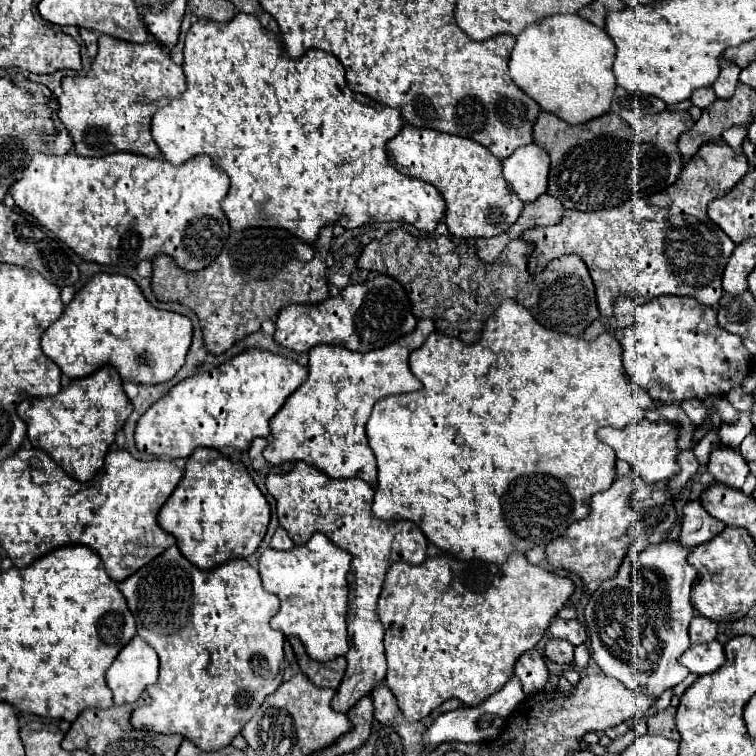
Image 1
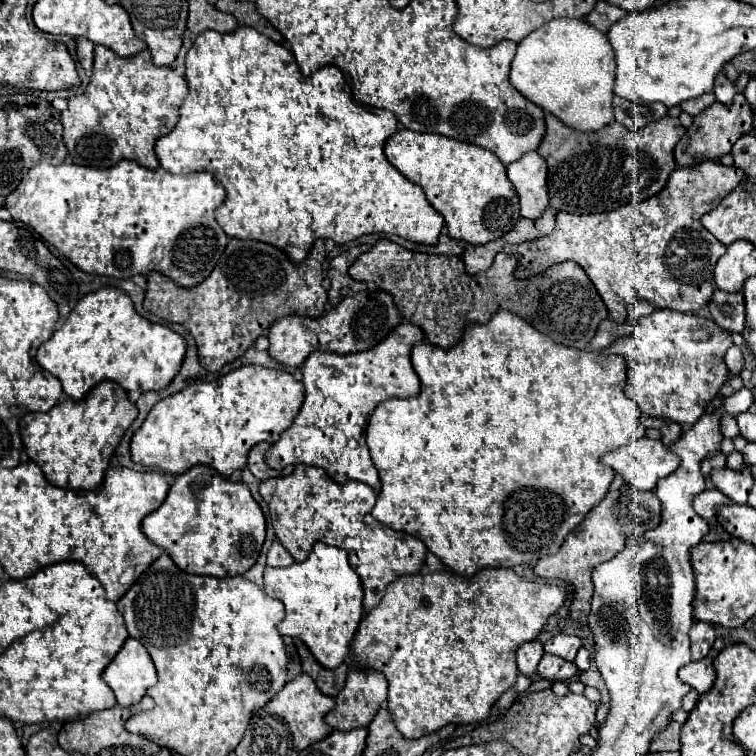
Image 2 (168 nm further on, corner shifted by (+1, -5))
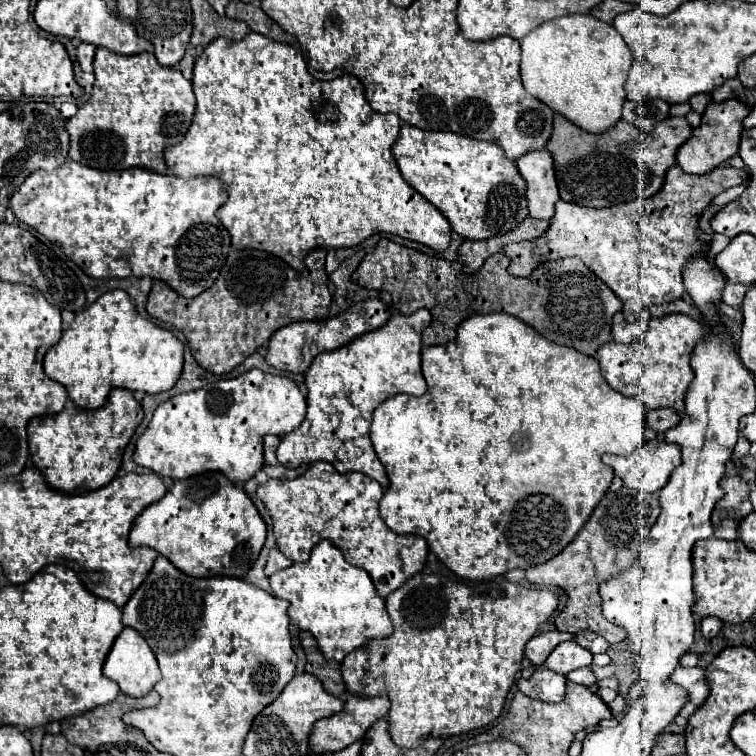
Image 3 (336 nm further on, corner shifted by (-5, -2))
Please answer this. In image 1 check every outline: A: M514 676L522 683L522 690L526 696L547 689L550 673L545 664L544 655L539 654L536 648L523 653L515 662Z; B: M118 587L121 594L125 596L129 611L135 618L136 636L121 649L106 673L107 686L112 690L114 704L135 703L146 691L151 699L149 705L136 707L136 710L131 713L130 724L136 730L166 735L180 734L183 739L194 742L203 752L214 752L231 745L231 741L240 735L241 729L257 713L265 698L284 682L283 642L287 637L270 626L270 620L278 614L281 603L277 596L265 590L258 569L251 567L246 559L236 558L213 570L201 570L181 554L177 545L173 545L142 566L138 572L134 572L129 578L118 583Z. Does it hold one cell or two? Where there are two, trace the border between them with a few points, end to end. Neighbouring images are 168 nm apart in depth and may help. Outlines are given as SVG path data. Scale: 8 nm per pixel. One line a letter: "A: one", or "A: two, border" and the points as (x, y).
A: one
B: two, border (136, 635), (139, 635), (154, 650), (158, 657), (157, 678), (146, 690)

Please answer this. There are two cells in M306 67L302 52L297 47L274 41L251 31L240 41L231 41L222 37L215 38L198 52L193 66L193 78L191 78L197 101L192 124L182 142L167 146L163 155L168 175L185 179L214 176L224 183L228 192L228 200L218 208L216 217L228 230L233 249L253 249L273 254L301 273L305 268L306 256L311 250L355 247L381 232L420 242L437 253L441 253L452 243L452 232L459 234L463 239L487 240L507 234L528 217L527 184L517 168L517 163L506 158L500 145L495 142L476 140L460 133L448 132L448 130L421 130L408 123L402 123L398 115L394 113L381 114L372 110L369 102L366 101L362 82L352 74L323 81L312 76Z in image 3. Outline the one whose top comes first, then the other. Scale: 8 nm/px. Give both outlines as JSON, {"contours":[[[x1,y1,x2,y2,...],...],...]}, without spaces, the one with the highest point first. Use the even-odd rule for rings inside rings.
{"contours":[[[249,31,249,34,240,41,231,41,226,38,215,38,208,46,198,52,193,66,193,92,197,101,194,117,188,132,182,142,167,146,164,150,167,174,179,178,196,178,197,176,214,176,221,179,227,188,228,200,220,206,216,217,222,226,228,230,233,249,261,250,273,254,283,262,287,262,298,273,305,268,305,259,311,250,318,248,351,248,363,243,367,238,384,232,395,236,420,242,429,246,437,253,444,252,452,243,453,232,448,219,438,211,435,206,426,201,421,194,412,189,402,177,392,155,392,145,398,139,402,121,394,113,381,114,372,110,366,101,364,86,352,74,343,75,334,80,317,80,312,76,302,56,302,52,291,44,274,41,267,36]],[[402,123,398,139,392,145,392,155,406,183,435,206,450,222,453,232,463,239,487,240,514,230,528,217,527,184,515,161,506,158,495,142,476,140,460,133,428,131]]]}

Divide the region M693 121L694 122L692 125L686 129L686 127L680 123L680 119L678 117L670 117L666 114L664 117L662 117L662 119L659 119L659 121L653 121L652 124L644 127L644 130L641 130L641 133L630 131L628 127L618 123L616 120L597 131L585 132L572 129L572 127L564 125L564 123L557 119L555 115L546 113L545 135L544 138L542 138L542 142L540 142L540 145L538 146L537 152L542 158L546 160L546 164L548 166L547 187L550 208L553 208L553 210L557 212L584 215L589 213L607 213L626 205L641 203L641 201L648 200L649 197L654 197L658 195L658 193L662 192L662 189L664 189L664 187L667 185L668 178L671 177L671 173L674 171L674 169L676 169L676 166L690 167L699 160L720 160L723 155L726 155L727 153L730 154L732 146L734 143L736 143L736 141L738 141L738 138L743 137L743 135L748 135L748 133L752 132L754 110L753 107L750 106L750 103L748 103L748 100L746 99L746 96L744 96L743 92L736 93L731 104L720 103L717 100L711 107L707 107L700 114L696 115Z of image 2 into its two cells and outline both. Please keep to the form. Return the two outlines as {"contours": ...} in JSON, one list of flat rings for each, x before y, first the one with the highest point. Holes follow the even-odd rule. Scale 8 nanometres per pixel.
{"contours":[[[736,93,731,104,720,103,718,100,694,117,694,122,687,128,674,148,674,157,679,167,690,167,699,160,720,160,723,155,730,154,732,146,738,138,753,130,754,110,744,93]],[[546,113,545,135,537,152,548,166,550,208,579,215,607,213,658,195,676,169,674,148,686,131,678,117,667,114,638,133,616,120,597,131,577,131]]]}

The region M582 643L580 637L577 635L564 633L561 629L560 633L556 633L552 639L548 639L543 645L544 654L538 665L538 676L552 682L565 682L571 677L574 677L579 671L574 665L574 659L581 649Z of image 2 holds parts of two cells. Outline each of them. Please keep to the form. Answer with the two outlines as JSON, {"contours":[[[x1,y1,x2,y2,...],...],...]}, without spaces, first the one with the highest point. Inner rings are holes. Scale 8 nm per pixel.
{"contours":[[[561,629,560,633,556,633,552,639,548,639,543,645,544,651,558,655,568,662,574,662,578,651,581,649,582,643,577,635,564,633]],[[544,652,538,665,538,676,552,682,565,682,579,671,574,662,568,662,558,655]]]}

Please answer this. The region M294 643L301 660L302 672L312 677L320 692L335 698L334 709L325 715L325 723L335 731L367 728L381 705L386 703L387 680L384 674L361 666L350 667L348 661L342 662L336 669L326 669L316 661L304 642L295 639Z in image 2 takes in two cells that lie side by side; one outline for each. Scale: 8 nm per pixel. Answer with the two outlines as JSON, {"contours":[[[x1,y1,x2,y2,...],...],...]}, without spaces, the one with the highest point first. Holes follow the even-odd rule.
{"contours":[[[295,639,294,643,298,651,297,655,301,660,302,672,312,677,316,682,316,687,318,687,319,691,324,693,324,695,329,695,329,697,333,698,337,697,341,689,344,688,350,668,349,662,342,662,336,669,326,669,316,661,304,642,300,639]],[[361,666,349,668,349,673,331,712,325,715,325,723,335,731,349,731,356,727,367,728,382,704,386,703,387,680,383,673]]]}

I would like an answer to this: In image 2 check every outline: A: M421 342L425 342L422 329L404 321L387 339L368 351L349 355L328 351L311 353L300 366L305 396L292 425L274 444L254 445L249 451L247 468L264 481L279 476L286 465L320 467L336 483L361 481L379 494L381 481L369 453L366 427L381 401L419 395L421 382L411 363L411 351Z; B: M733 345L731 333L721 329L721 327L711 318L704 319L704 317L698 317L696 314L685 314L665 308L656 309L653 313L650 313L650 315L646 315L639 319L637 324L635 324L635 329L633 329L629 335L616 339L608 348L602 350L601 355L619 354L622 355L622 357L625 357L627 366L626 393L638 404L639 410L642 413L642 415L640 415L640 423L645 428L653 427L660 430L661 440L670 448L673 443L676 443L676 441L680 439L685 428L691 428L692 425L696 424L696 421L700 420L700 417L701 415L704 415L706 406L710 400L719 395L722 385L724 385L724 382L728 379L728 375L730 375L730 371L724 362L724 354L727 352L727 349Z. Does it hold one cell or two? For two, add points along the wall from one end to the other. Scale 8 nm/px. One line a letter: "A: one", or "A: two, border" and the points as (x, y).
A: two, border (271, 444), (265, 451), (264, 461), (272, 469), (279, 472)
B: two, border (642, 413), (665, 416), (684, 428)

